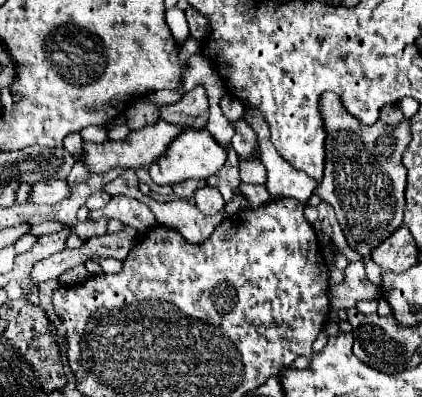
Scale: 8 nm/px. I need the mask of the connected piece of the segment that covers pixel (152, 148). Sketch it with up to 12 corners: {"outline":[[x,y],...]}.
{"outline":[[164,118],[126,140],[84,144],[90,172],[142,168],[190,126]]}

